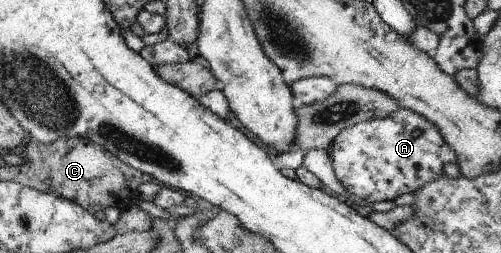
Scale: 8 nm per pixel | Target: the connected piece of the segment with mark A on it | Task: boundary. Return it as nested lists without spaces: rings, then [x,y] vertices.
[[[398,109],[383,119],[364,121],[340,130],[330,143],[329,154],[337,181],[350,194],[368,203],[393,201],[397,196],[415,193],[422,185],[436,180],[443,174],[444,163],[457,162],[455,152],[444,142],[440,131],[421,114],[410,109]]]

